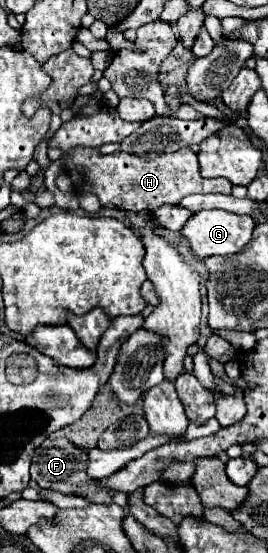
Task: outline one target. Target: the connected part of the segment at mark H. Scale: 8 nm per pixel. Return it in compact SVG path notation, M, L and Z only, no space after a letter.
M94 147L70 149L66 153L66 173L74 183L74 191L90 191L94 193L102 207L110 209L126 209L132 213L138 211L154 211L164 203L178 203L182 197L192 193L222 193L230 195L232 183L228 179L204 179L198 171L198 159L188 149L158 155L156 159L142 159L126 151L114 151L110 155L102 155Z

